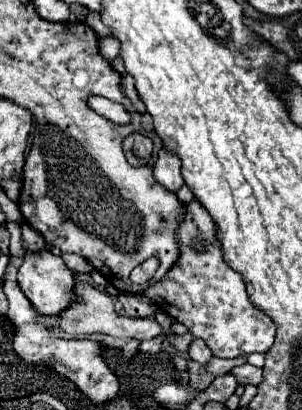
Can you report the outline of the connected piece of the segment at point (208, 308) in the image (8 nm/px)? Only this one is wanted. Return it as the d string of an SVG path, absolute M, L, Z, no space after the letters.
M189 202L183 204L185 214L183 220L179 224L179 258L175 262L175 266L171 266L171 270L165 274L165 278L161 278L159 282L151 284L143 294L165 314L169 314L173 320L185 324L189 328L189 332L195 338L201 338L213 352L213 356L217 358L239 358L243 354L265 354L275 338L275 324L271 322L271 318L267 314L263 314L261 310L257 310L247 296L243 278L225 264L223 260L223 248L221 242L217 238L217 226L213 222L213 218L209 216L209 212L197 202Z

